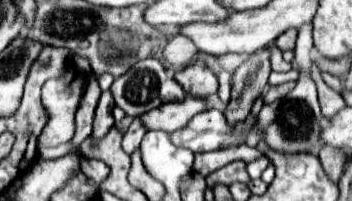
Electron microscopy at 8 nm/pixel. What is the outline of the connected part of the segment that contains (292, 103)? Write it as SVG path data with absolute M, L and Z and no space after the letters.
M312 22L304 24L298 30L298 40L296 40L296 62L298 62L298 72L300 78L296 80L296 86L292 92L288 92L284 98L266 104L260 110L260 116L256 120L256 124L260 124L264 128L264 140L266 144L276 150L276 152L312 152L314 156L318 156L322 144L320 144L320 106L318 106L318 96L316 96L316 84L310 78L310 66L312 66L312 56L314 56L314 46L312 46Z

